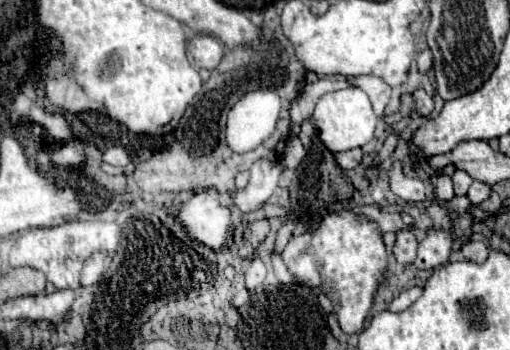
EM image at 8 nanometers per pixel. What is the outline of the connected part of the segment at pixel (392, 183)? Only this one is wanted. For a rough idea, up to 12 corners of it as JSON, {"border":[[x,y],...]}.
{"border":[[401,163],[389,167],[391,191],[407,203],[425,201],[425,183]]}

